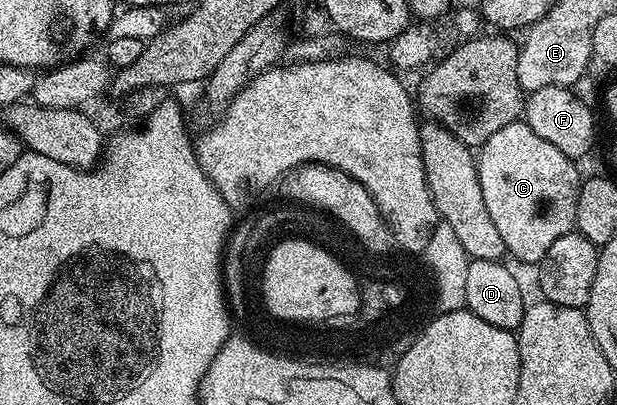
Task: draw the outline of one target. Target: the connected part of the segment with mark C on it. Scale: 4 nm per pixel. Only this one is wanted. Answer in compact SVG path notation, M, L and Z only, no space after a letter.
M516 122L501 126L493 138L485 141L478 149L477 163L481 198L485 198L489 218L493 218L497 234L501 234L501 242L521 263L538 265L549 246L575 228L581 183L576 161L533 134L527 123Z

